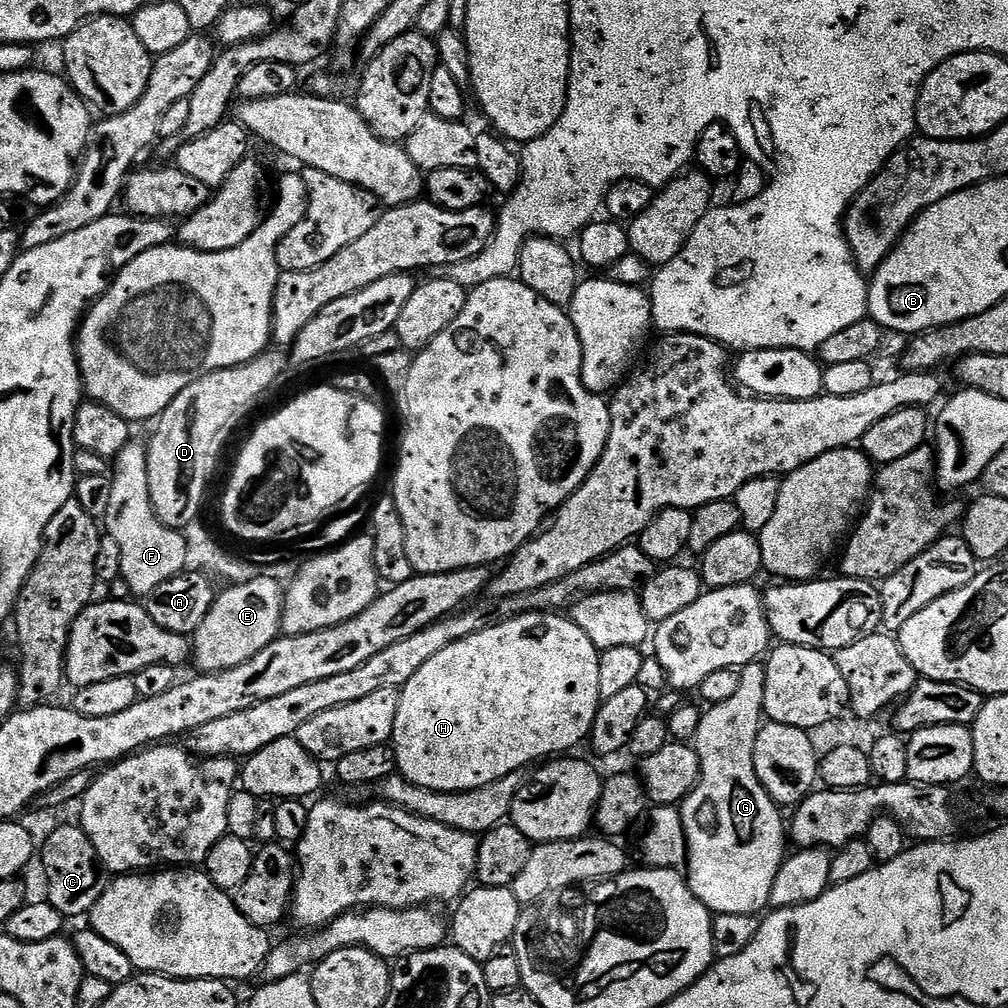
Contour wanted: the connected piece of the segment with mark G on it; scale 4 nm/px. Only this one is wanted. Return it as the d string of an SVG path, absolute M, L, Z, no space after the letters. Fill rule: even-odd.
M760 662L745 664L739 669L738 691L726 698L726 702L711 705L708 712L701 715L694 737L694 747L700 755L700 781L679 805L688 843L686 879L692 893L713 914L755 916L763 913L769 907L770 886L774 886L774 878L778 878L778 870L786 859L786 820L780 817L781 805L776 804L770 794L766 794L764 784L758 782L758 774L754 770L754 742L760 733L764 716L764 670L765 665Z

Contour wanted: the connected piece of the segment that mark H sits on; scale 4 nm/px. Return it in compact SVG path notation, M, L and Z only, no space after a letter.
M555 611L523 612L522 615L514 616L509 620L493 622L487 628L478 630L476 634L470 634L446 646L446 650L438 650L438 654L434 654L434 658L430 658L426 666L422 666L422 670L418 670L418 674L414 674L414 678L410 678L410 682L406 682L403 688L399 689L398 718L394 718L394 730L390 741L390 747L396 753L399 775L426 790L439 792L478 790L478 786L486 786L506 774L527 769L527 764L535 765L545 758L567 753L564 752L567 748L572 748L583 740L585 743L589 739L592 723L602 703L598 690L599 661L600 652L594 646L594 642L590 642L590 638L582 634L580 627L571 618L557 614Z

